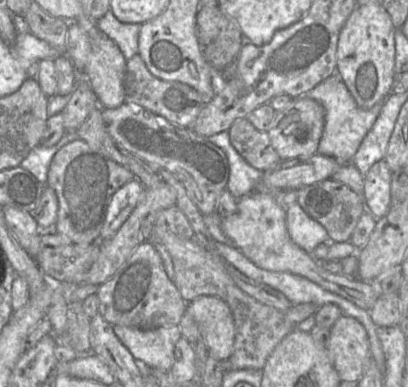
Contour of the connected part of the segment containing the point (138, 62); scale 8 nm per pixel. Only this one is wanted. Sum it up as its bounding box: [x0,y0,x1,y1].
[125,53,209,128]

